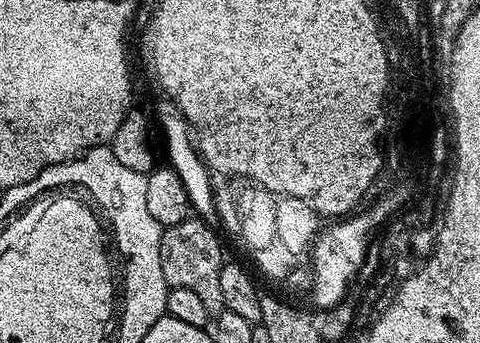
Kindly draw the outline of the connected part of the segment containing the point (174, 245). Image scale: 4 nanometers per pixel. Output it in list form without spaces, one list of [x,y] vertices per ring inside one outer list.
[[[198,216],[166,227],[161,236],[161,272],[165,272],[168,287],[190,288],[205,303],[208,315],[218,316],[225,309],[221,296],[221,268],[225,255],[223,246],[213,231],[215,230]]]

